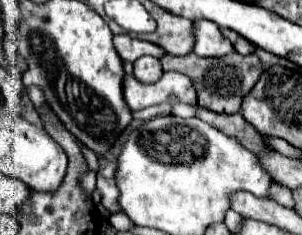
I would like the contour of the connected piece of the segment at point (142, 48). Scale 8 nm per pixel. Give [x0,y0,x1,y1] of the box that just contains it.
[114,35,164,61]

